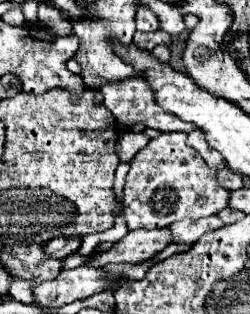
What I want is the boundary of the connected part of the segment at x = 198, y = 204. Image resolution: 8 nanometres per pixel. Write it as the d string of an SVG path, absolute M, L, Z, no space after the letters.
M161 133L159 137L151 139L137 155L131 159L131 169L125 177L125 207L123 217L127 221L127 227L133 229L163 229L173 221L179 219L203 219L209 215L219 213L227 207L229 191L225 191L217 183L217 171L207 167L205 159L187 145L187 135L181 133Z

